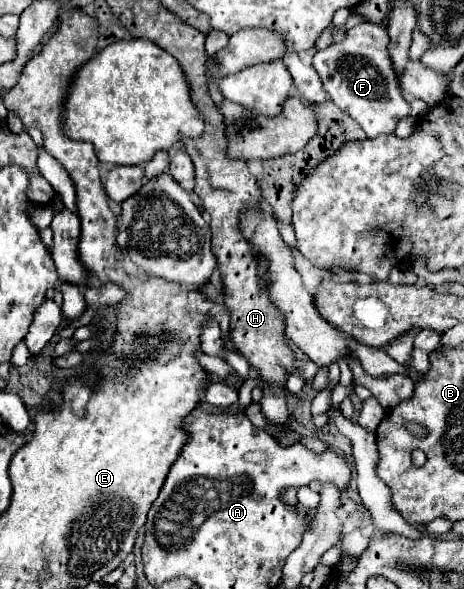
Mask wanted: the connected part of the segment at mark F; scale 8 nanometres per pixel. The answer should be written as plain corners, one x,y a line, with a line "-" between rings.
362,23
346,31
346,37
312,57
312,67
322,79
324,91
334,105
346,111
370,139
392,133
396,123
410,113
408,101
402,97
398,79
388,57
388,31
384,25

